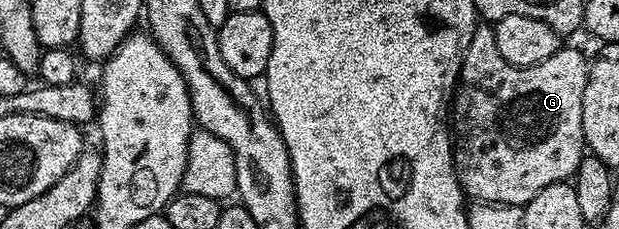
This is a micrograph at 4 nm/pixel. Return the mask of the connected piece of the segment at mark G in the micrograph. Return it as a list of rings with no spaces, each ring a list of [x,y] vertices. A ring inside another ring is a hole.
[[[491,25],[476,26],[473,33],[473,41],[469,41],[469,49],[463,55],[463,67],[459,71],[459,81],[455,84],[455,98],[453,100],[453,146],[455,149],[455,172],[459,178],[459,184],[463,186],[464,196],[480,203],[504,203],[510,207],[527,206],[545,185],[553,185],[570,180],[575,170],[581,165],[585,154],[583,141],[583,126],[581,125],[581,97],[585,97],[585,81],[587,80],[588,56],[583,56],[575,47],[560,46],[553,57],[541,61],[532,67],[514,67],[497,53],[497,41],[495,29]]]

